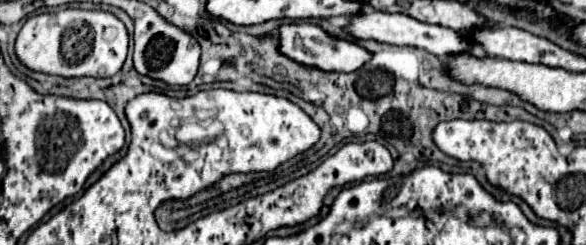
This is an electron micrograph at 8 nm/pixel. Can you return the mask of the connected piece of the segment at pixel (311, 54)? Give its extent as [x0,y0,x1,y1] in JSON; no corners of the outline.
[279,23,373,73]

